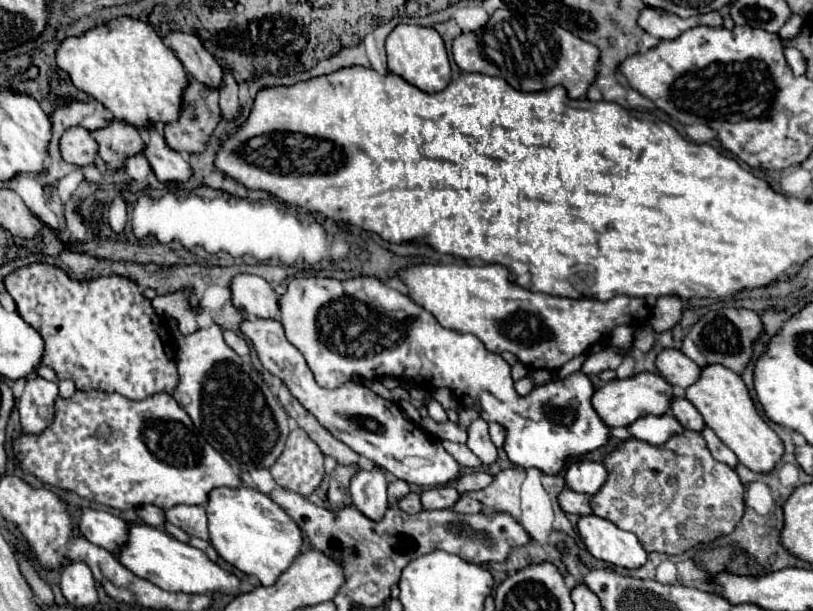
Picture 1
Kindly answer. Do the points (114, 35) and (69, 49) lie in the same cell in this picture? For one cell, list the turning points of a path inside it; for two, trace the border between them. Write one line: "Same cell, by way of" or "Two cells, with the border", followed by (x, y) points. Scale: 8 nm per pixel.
Same cell, by way of (91, 46)

